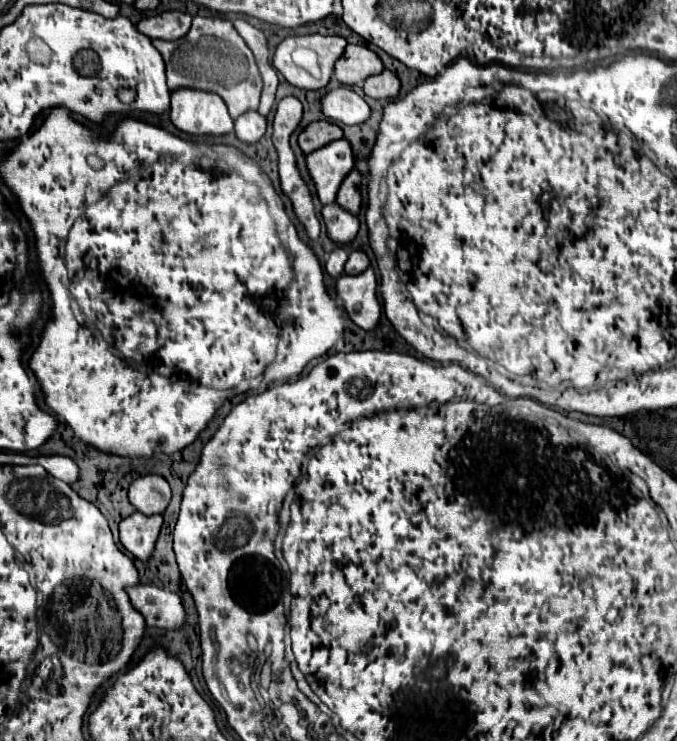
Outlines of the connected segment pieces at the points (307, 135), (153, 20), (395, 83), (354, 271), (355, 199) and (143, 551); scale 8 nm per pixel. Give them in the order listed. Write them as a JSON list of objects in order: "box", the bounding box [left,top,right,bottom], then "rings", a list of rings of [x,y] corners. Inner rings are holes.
[{"box":[298,121,344,155],"rings":[[[314,121],[310,123],[298,137],[298,143],[300,143],[300,149],[308,155],[320,147],[324,147],[326,143],[334,141],[334,139],[340,139],[344,133],[342,129],[336,125],[336,123],[330,123],[330,121]]]},{"box":[136,11,192,39],"rings":[[[164,11],[152,17],[144,17],[136,27],[152,39],[180,39],[190,31],[192,15],[186,11]]]},{"box":[362,69,400,99],"rings":[[[384,69],[380,75],[368,77],[362,89],[372,99],[394,99],[400,93],[400,79],[392,71]]]},{"box":[344,249,370,275],"rings":[[[356,249],[356,251],[352,251],[350,257],[348,257],[346,267],[344,267],[344,273],[348,273],[348,275],[358,275],[358,273],[362,273],[368,265],[370,265],[368,255],[366,255],[362,249]]]},{"box":[338,169,362,215],"rings":[[[358,169],[350,171],[346,181],[342,181],[342,187],[338,191],[338,205],[342,205],[344,209],[348,209],[350,213],[358,215],[360,207],[362,207],[362,191],[360,191],[360,185],[362,185],[362,175]]]},{"box":[120,513,162,561],"rings":[[[134,513],[126,519],[120,521],[120,541],[122,545],[126,547],[126,551],[130,551],[134,557],[142,559],[142,561],[148,561],[156,549],[156,541],[158,541],[158,535],[160,535],[160,529],[162,529],[162,515],[142,515],[142,513]]]}]

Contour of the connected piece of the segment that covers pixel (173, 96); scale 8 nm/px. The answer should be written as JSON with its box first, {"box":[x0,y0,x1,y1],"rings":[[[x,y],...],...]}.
{"box":[170,87,234,135],"rings":[[[178,87],[170,93],[170,119],[190,135],[224,135],[234,129],[226,103],[218,93]]]}

